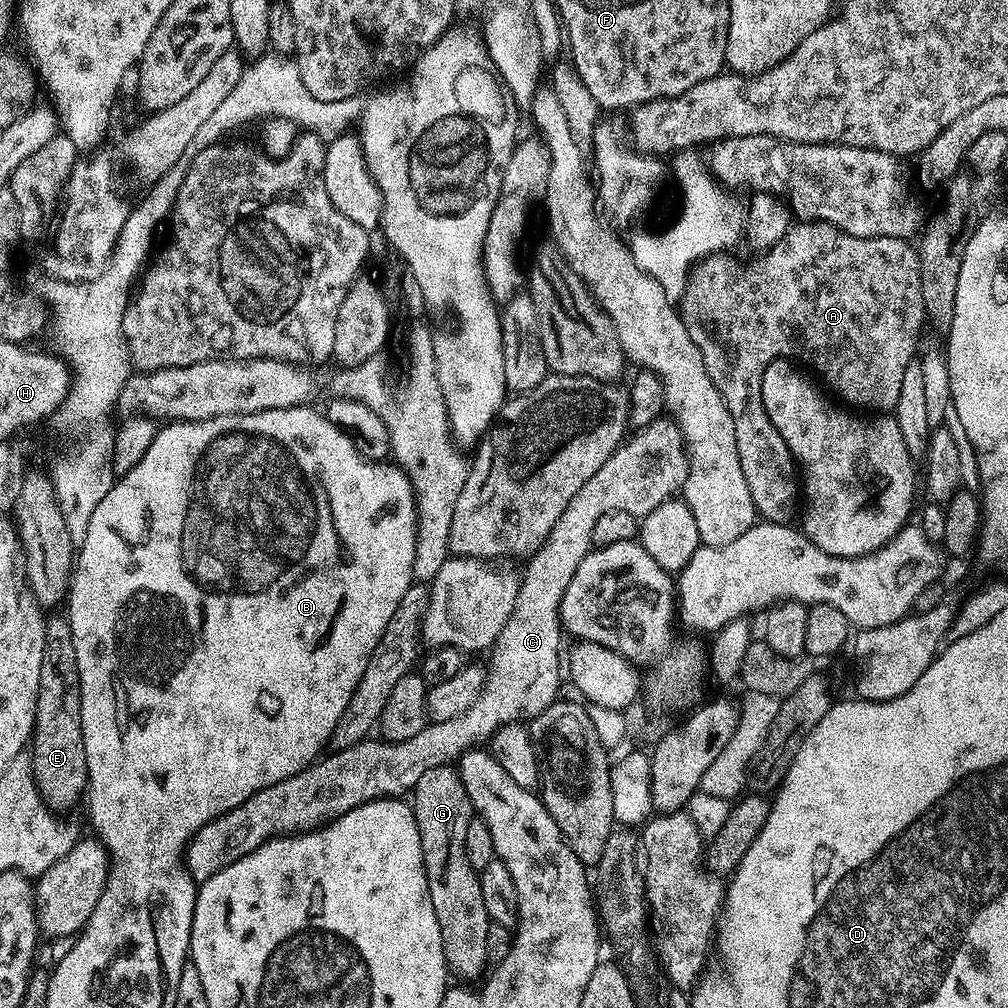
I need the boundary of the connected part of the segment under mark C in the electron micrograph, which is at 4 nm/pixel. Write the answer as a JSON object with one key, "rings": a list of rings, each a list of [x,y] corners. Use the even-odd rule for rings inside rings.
{"rings":[[[659,418],[650,422],[650,426],[629,435],[616,452],[610,454],[606,462],[602,462],[602,470],[598,470],[598,474],[594,474],[594,478],[590,478],[590,482],[586,482],[586,486],[582,486],[582,490],[578,490],[578,494],[570,498],[570,506],[562,510],[562,518],[554,522],[554,530],[550,530],[544,545],[527,561],[528,569],[523,569],[514,610],[510,610],[510,618],[506,618],[502,634],[498,634],[495,644],[490,649],[492,665],[487,665],[484,688],[480,691],[474,706],[470,706],[466,714],[450,718],[450,722],[429,722],[422,730],[418,730],[418,734],[414,734],[414,738],[405,740],[369,738],[349,748],[329,751],[323,758],[317,759],[315,764],[303,768],[298,774],[282,782],[274,782],[274,786],[266,786],[266,790],[258,790],[258,794],[246,798],[242,806],[234,806],[226,814],[208,820],[206,826],[202,826],[198,834],[194,834],[186,849],[186,867],[192,879],[197,882],[209,880],[214,874],[218,874],[218,870],[226,870],[226,866],[238,862],[238,858],[246,858],[246,854],[258,850],[258,846],[276,839],[277,836],[310,832],[371,800],[403,797],[411,793],[416,787],[418,778],[422,778],[426,770],[434,770],[443,764],[449,765],[461,752],[469,752],[471,748],[487,745],[502,726],[531,721],[533,716],[542,714],[542,710],[555,704],[562,692],[560,603],[566,594],[570,578],[574,578],[574,570],[578,570],[578,562],[582,562],[582,558],[586,558],[586,554],[594,547],[592,543],[594,522],[598,522],[602,514],[610,514],[610,510],[626,510],[626,514],[643,518],[650,514],[650,510],[654,510],[654,506],[662,506],[662,502],[673,499],[683,489],[687,477],[688,450],[684,446],[684,435],[675,420]]]}

